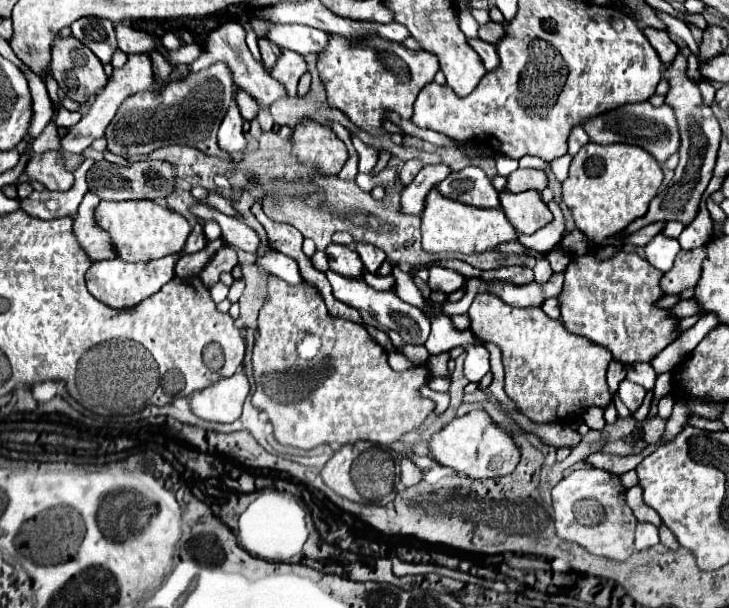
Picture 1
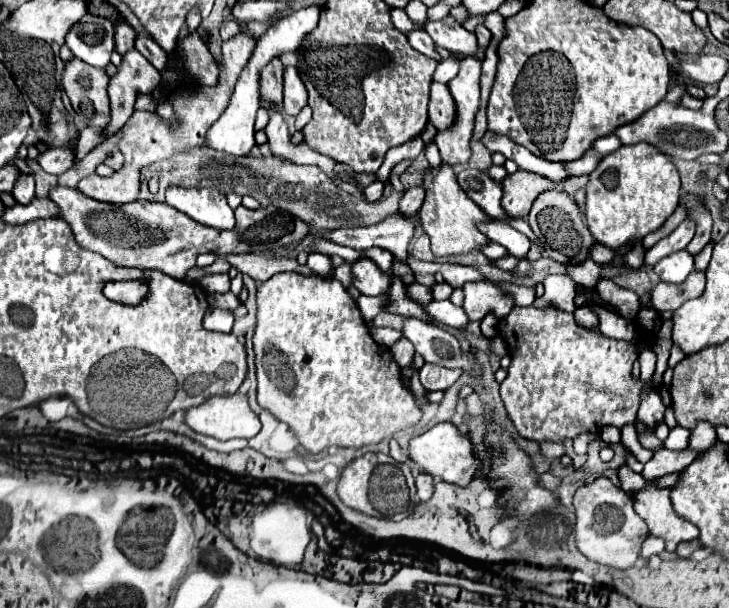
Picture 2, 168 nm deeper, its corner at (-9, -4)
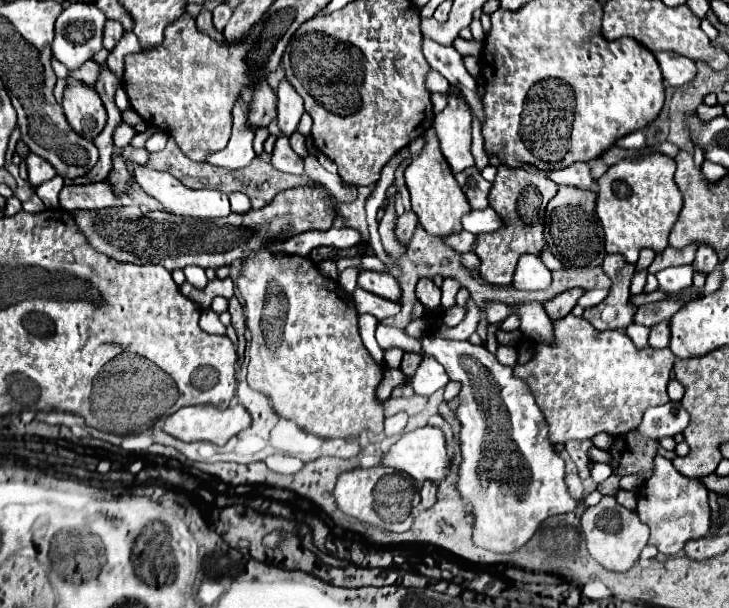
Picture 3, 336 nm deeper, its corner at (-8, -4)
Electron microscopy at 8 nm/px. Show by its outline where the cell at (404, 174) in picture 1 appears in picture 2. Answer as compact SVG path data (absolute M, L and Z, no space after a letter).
M422 186L410 188L410 190L404 192L398 210L400 210L404 216L414 216L414 214L420 210L422 202L424 202L424 188L422 188Z

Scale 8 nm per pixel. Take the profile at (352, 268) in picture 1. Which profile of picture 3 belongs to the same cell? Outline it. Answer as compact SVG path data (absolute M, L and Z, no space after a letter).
M361 270L359 274L359 286L367 292L373 292L387 300L399 300L401 298L401 286L399 282L387 274L387 272L373 272L373 270Z

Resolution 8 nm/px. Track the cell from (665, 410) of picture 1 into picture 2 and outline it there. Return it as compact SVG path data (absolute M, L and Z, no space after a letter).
M677 425L670 429L669 435L664 441L664 446L672 451L684 450L688 447L689 437L689 430Z

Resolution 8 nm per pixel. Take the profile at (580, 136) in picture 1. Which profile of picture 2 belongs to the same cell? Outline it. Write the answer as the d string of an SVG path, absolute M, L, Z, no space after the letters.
M610 134L610 136L604 136L604 138L598 138L596 142L594 142L594 150L596 152L600 152L600 154L612 154L612 152L616 152L618 148L622 146L622 142L620 142L620 138L616 138L616 134Z

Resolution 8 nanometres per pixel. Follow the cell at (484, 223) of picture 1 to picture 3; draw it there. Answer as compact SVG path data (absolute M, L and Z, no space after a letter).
M427 130L425 134L425 148L419 156L411 160L411 164L405 170L405 182L411 194L411 206L413 212L419 218L419 224L423 230L437 238L447 238L451 234L459 234L463 230L461 216L471 212L471 206L467 206L465 194L459 190L459 184L455 176L451 174L451 168L447 166L447 160L443 158L439 150L439 142L433 130Z

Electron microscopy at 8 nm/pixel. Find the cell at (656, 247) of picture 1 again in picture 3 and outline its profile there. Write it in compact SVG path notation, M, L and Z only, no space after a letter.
M669 266L669 268L659 270L655 274L659 280L659 290L669 294L669 292L677 292L691 286L693 272L695 272L693 266Z

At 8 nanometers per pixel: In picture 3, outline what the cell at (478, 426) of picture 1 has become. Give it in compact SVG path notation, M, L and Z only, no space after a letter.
M423 426L403 434L383 458L383 466L403 470L415 480L441 482L449 474L445 436L435 426Z

